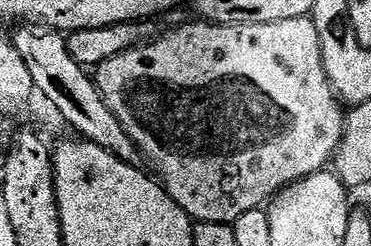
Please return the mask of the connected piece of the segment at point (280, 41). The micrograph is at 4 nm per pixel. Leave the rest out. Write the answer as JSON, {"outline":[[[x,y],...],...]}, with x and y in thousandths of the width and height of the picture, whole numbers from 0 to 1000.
{"outline":[[[838,73],[749,85],[749,102],[674,102],[633,118],[585,110],[547,85],[531,98],[531,110],[507,110],[499,126],[466,122],[418,167],[361,187],[353,203],[307,228],[305,240],[256,276],[253,333],[270,370],[270,398],[364,581],[383,646],[388,630],[391,654],[420,691],[418,724],[429,732],[458,805],[520,894],[623,915],[658,866],[704,854],[725,813],[787,744],[876,691],[898,659],[898,634],[925,565],[933,451],[895,358],[895,333],[873,276],[857,134]]]}

